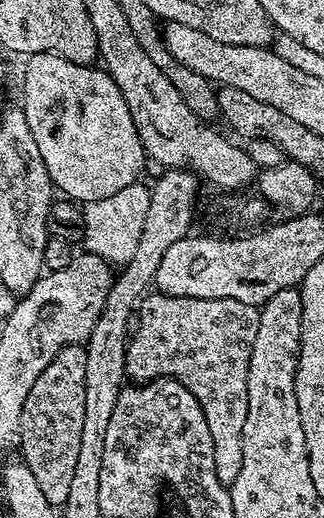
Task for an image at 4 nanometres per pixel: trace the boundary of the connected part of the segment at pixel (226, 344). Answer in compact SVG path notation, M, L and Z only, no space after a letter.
M150 293L142 299L136 311L136 326L126 349L126 379L135 384L148 383L151 379L175 379L200 401L200 409L204 409L204 421L208 421L208 433L212 433L212 445L216 457L216 473L220 481L228 488L234 486L236 477L244 465L244 421L248 417L248 365L252 357L252 345L256 345L256 329L260 329L260 310L252 305L244 305L244 301L231 299L197 299L196 297L172 297L161 293Z

